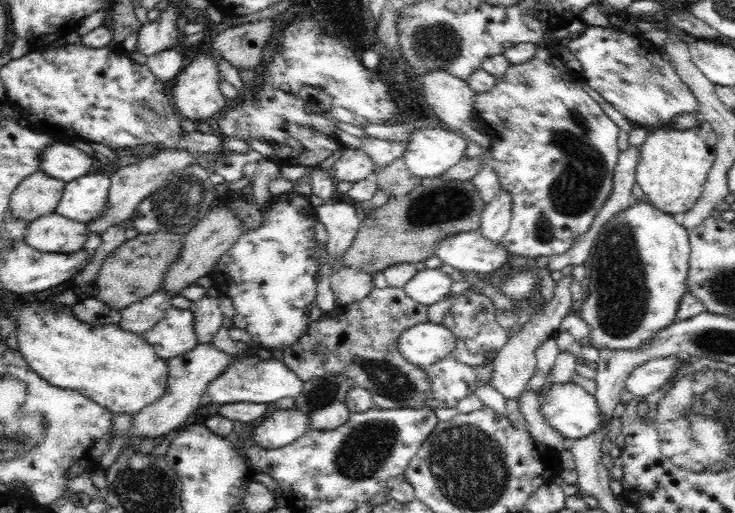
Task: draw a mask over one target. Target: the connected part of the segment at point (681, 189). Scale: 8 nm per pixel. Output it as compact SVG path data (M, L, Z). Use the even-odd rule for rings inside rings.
M700 124L684 130L670 126L649 128L644 144L638 147L638 164L634 166L634 180L646 194L652 207L671 214L684 213L700 198L708 171L717 155L717 134L711 124Z

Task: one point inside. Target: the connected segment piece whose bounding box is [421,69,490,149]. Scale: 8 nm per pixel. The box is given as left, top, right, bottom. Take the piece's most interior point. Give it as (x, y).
(451, 99)

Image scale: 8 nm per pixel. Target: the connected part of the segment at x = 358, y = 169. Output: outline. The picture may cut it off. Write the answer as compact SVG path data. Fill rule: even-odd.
M344 147L330 172L336 181L355 183L369 178L372 170L374 170L374 163L366 152L353 147Z

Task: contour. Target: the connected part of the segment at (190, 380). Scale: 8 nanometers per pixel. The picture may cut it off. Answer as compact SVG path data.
M198 343L186 354L168 359L169 373L166 394L158 402L142 408L132 417L130 428L125 432L126 444L116 459L129 459L140 453L137 448L144 439L160 441L170 432L183 428L186 425L186 418L201 406L200 397L207 394L206 390L208 384L212 383L212 378L218 376L230 364L230 358L232 355L218 351L212 343Z

